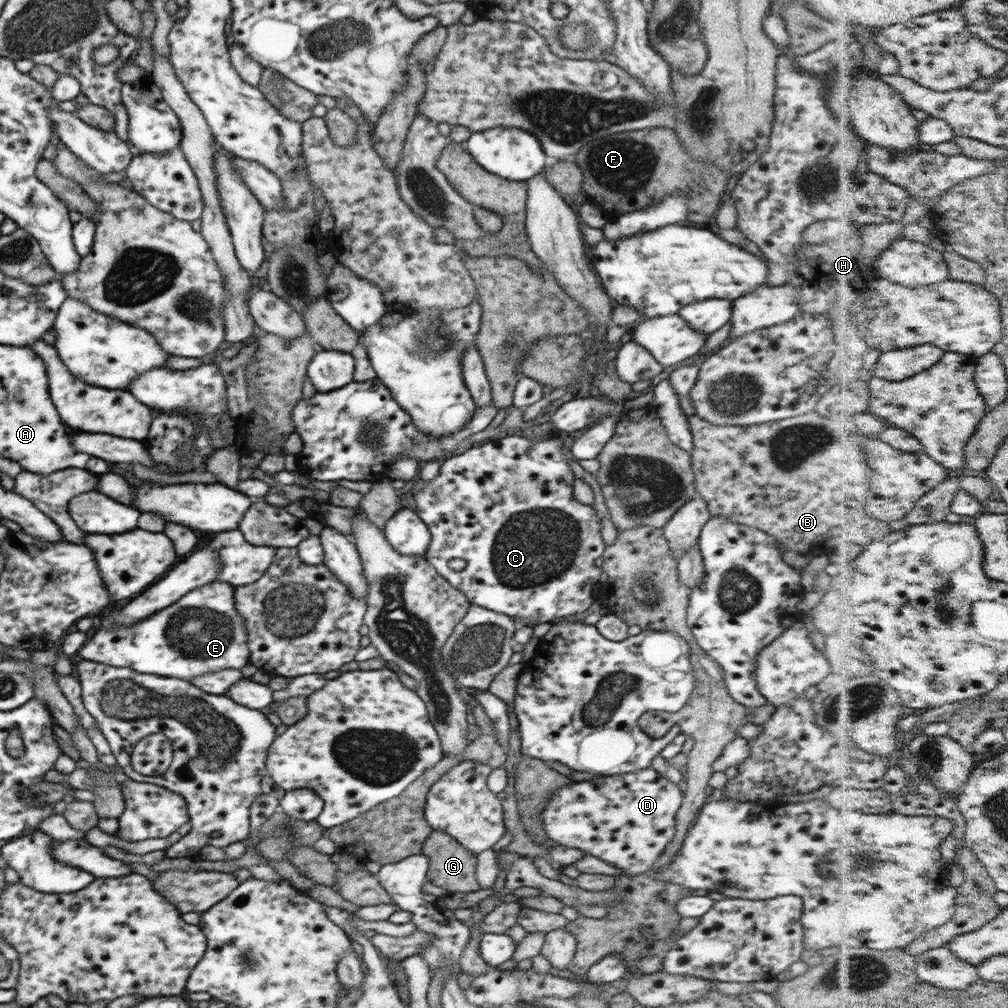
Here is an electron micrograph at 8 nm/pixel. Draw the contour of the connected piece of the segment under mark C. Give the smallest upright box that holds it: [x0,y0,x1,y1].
[411,435,605,627]

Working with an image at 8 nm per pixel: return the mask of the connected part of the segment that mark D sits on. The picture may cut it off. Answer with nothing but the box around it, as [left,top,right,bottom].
[538,767,683,875]

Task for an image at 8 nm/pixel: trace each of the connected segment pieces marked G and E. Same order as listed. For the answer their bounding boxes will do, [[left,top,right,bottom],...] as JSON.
[[421,831,481,894],[78,581,250,680]]

